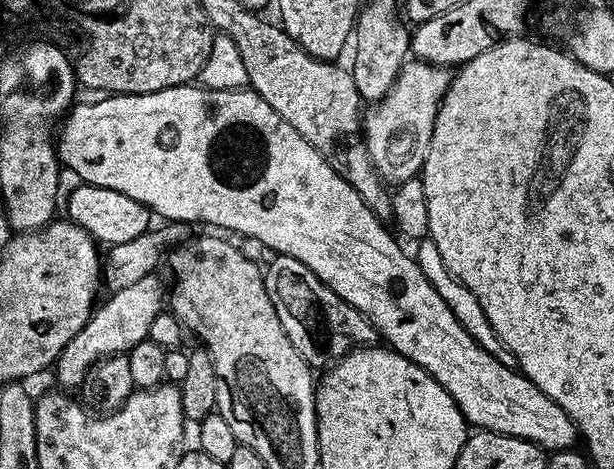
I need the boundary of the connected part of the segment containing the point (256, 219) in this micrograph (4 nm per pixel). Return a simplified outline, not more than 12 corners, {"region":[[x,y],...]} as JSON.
{"region":[[249,87],[75,104],[79,182],[300,259],[475,430],[572,419]]}

